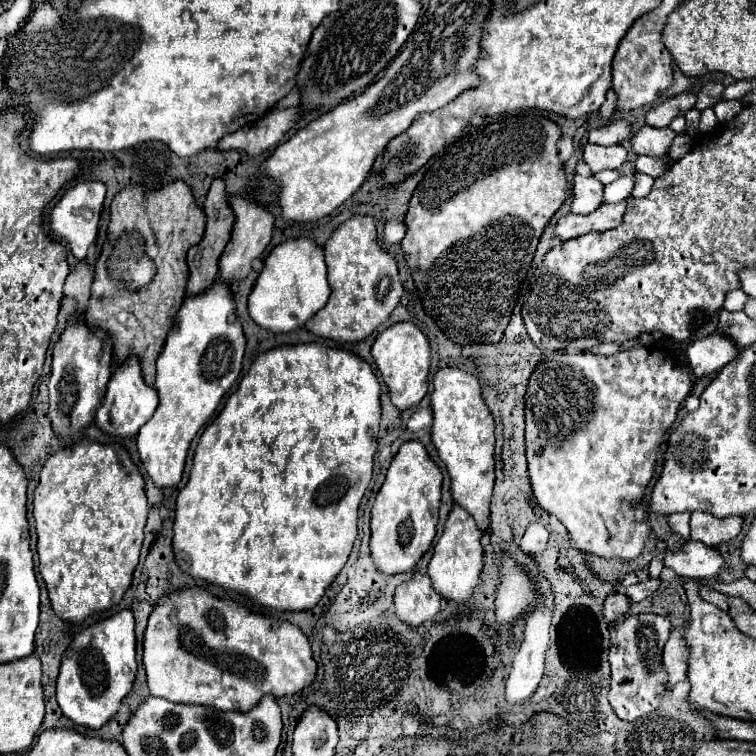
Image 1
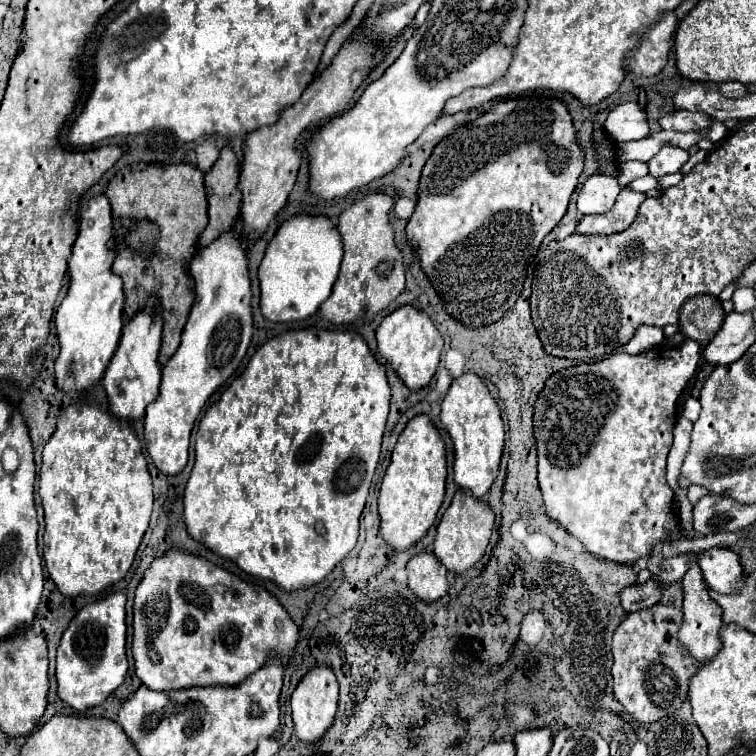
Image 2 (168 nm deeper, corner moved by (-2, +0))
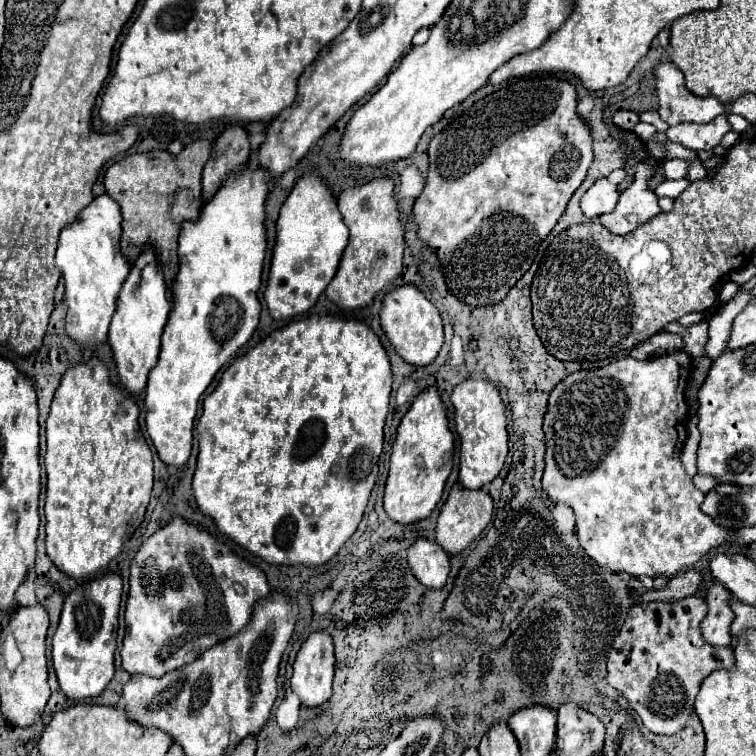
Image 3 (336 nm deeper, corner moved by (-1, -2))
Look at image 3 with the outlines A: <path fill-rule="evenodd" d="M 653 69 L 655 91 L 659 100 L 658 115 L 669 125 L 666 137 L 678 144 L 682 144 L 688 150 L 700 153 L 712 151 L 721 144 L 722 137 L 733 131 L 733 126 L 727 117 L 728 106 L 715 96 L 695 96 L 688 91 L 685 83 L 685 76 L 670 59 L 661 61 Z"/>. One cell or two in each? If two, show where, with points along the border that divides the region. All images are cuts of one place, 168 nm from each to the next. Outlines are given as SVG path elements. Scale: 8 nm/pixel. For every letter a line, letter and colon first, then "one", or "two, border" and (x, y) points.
A: two, border (726, 115), (717, 116), (713, 120), (701, 124), (697, 122), (681, 122), (669, 126)

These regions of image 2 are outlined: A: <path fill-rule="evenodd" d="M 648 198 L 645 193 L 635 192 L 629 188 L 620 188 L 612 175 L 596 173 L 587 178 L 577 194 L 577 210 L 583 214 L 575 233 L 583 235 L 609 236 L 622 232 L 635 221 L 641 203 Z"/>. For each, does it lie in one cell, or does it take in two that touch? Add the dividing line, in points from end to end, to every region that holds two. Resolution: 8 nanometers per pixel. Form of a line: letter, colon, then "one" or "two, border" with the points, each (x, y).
A: two, border (622, 189), (609, 209), (603, 213), (583, 215)

